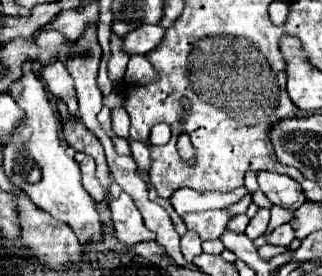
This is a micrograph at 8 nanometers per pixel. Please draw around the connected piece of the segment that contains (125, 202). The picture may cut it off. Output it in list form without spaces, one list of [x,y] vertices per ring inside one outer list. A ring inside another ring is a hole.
[[[121,193],[121,197],[113,199],[109,207],[111,207],[115,237],[121,243],[137,245],[155,239],[155,233],[143,225],[143,217],[127,193]]]

